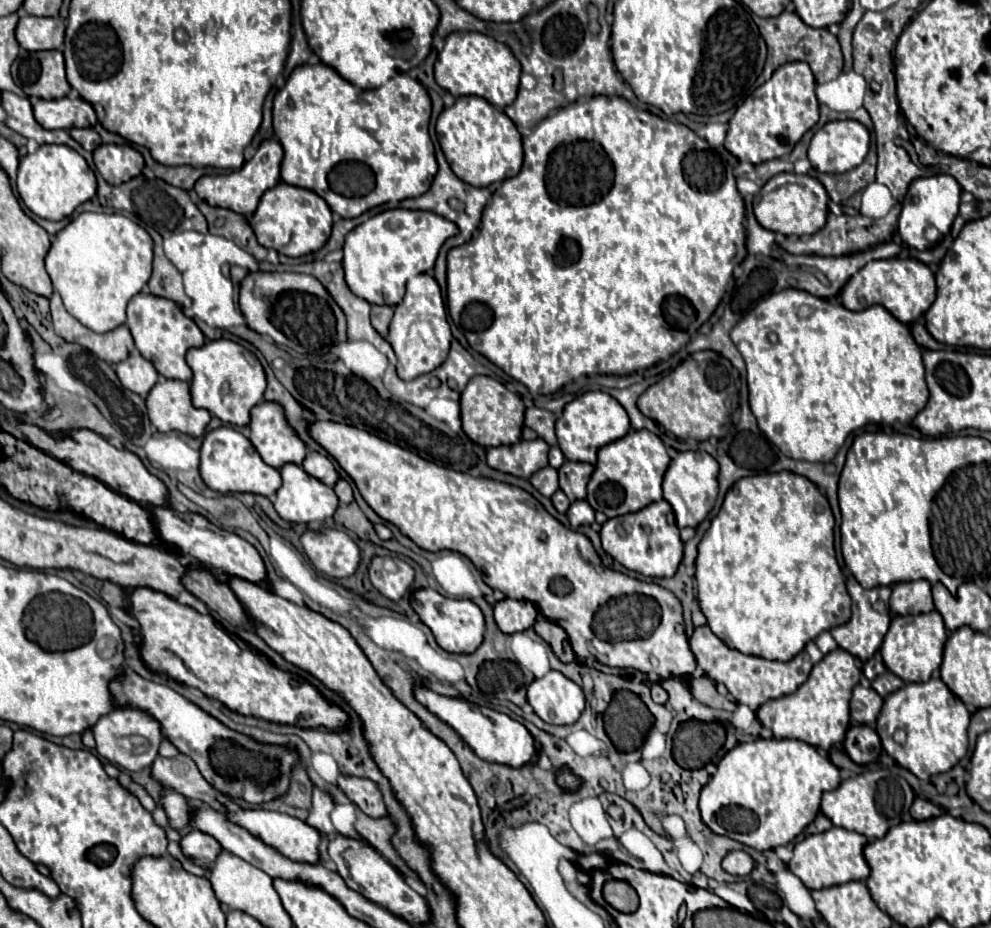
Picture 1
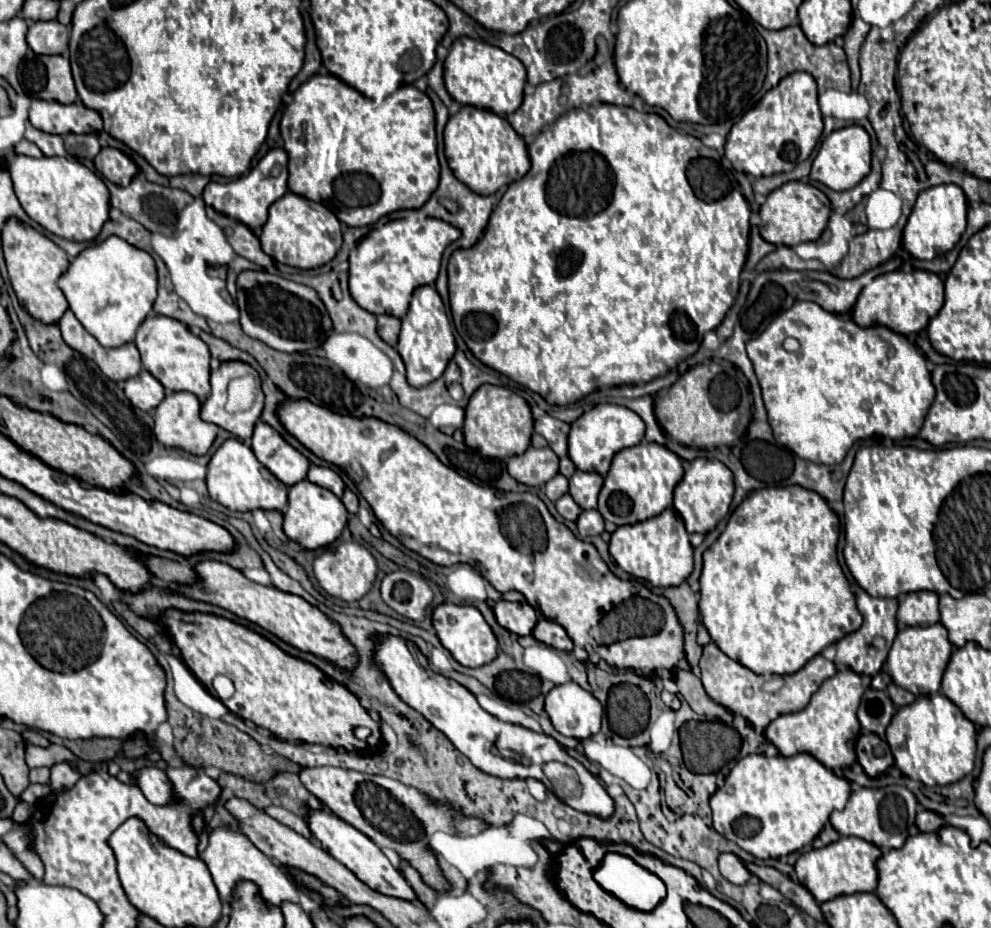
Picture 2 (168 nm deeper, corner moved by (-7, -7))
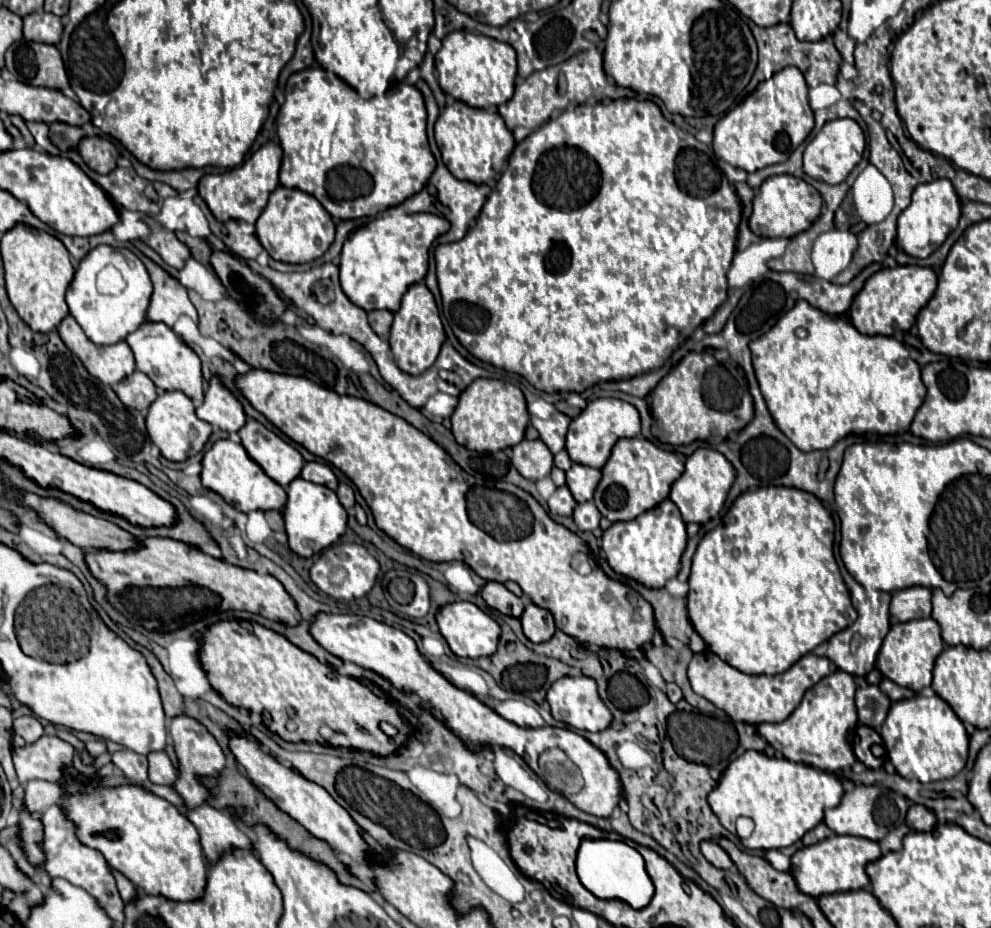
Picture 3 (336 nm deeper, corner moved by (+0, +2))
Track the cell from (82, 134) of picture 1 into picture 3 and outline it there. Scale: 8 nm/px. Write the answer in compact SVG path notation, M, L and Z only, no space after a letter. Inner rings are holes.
M50 123L50 141L60 149L60 151L68 151L68 149L76 149L80 139L84 137L84 131L80 127L74 125L64 125L64 123Z

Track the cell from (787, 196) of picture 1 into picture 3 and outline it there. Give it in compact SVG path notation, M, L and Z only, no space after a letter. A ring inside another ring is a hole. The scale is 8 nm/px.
M774 175L768 177L756 197L754 197L754 211L750 215L750 229L752 233L760 235L760 237L794 237L802 231L806 231L820 215L822 209L822 197L820 193L806 183L804 179L798 179L794 175Z

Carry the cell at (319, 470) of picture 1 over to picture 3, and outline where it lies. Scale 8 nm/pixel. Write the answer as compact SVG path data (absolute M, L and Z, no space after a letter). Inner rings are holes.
M306 463L300 477L306 479L306 481L324 485L328 489L336 489L338 487L338 479L336 479L336 475L332 473L332 469L326 463Z

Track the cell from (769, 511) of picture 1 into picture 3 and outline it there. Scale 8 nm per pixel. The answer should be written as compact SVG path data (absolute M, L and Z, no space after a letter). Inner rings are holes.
M760 487L760 489L754 489L754 491L742 493L734 501L730 511L724 515L722 525L716 527L710 535L702 537L702 541L698 543L696 553L692 557L692 569L690 569L690 579L688 579L690 591L686 596L686 605L688 615L690 615L690 623L698 631L698 635L704 639L708 649L714 655L718 655L722 661L726 661L728 665L732 665L734 669L738 669L742 673L748 673L748 675L776 675L776 673L784 673L786 669L790 669L800 657L810 653L822 641L828 641L832 635L836 635L838 631L852 625L856 621L856 611L850 603L850 591L848 591L845 582L842 581L840 569L838 569L834 553L832 553L834 529L836 529L834 519L830 517L830 513L822 505L822 501L818 497L814 497L812 493L806 493L806 491L800 491L800 489L794 489L794 487Z

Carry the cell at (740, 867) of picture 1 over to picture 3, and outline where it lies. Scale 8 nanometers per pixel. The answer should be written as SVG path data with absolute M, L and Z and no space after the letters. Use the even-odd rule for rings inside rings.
M712 839L700 843L700 853L702 853L714 867L718 867L718 869L728 869L728 867L732 867L732 859L728 857L728 853L726 853L716 841L712 841Z

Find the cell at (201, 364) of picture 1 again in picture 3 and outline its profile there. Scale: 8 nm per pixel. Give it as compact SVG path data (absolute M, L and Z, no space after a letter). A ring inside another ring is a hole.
M212 377L204 395L204 403L196 409L196 415L202 421L208 421L210 425L216 425L228 433L238 431L246 423L242 405L226 387L222 387L216 377Z

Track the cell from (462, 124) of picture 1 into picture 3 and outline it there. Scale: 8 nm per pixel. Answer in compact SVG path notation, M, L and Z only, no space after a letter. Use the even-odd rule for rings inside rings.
M454 101L440 113L434 127L434 139L442 153L444 165L448 165L448 171L462 181L472 181L476 185L502 173L514 149L514 137L498 113L474 109L462 101Z

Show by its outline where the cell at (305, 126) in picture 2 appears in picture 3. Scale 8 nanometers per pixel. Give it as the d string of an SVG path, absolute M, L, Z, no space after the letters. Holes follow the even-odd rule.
M322 67L292 73L286 83L286 101L276 117L276 133L284 151L280 183L314 195L336 219L372 217L382 209L400 205L428 183L436 165L426 137L422 93L408 83L390 85L390 89L374 95L362 95Z

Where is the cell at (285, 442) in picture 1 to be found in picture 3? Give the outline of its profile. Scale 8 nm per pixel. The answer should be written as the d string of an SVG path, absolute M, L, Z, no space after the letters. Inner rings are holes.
M248 419L246 425L238 431L238 437L248 457L256 461L278 485L288 487L290 481L300 475L304 465L302 455L256 419Z

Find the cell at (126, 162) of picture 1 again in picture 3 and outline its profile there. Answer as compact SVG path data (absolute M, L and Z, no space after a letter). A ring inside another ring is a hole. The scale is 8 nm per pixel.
M84 137L78 145L78 153L84 163L96 173L110 173L116 167L118 151L116 147L102 137Z

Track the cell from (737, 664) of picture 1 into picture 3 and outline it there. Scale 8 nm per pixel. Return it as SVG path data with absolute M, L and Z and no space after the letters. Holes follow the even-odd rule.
M704 651L692 657L688 667L688 679L692 689L714 703L718 709L726 711L732 721L742 721L748 725L760 723L780 723L784 721L802 701L804 693L814 687L820 679L830 675L830 661L826 657L816 657L812 653L804 655L796 665L780 675L746 675L730 667L712 651Z

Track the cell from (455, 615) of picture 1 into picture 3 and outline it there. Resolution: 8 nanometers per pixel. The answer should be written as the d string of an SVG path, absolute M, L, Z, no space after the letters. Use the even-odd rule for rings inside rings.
M456 601L452 605L446 605L438 611L436 621L438 621L442 637L446 639L448 647L452 649L452 653L456 657L478 659L478 657L488 657L488 655L496 653L496 645L500 639L500 625L490 615L480 611L474 603Z

